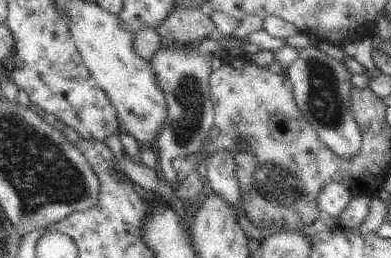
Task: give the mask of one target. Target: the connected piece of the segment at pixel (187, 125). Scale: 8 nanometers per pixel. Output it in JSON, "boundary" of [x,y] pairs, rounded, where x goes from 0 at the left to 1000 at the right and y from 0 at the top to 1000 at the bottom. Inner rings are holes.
{"boundary":[[[496,178],[412,182],[391,205],[391,275],[427,399],[427,461],[417,469],[412,523],[402,523],[404,667],[407,682],[435,717],[458,709],[465,686],[442,647],[442,624],[453,609],[478,612],[483,601],[499,601],[547,477],[547,419],[535,333],[542,283],[540,229],[524,229],[522,213],[509,213],[504,202],[494,205]]]}

